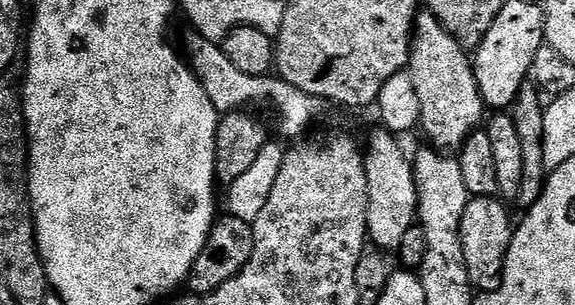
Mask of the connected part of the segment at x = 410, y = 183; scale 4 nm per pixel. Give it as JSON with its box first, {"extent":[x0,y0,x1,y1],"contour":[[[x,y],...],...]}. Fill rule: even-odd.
{"extent":[364,127,418,251],"contour":[[[384,127],[376,128],[369,137],[364,154],[368,183],[368,240],[382,251],[397,251],[405,233],[416,224],[418,193],[412,162],[401,150],[398,136]]]}

